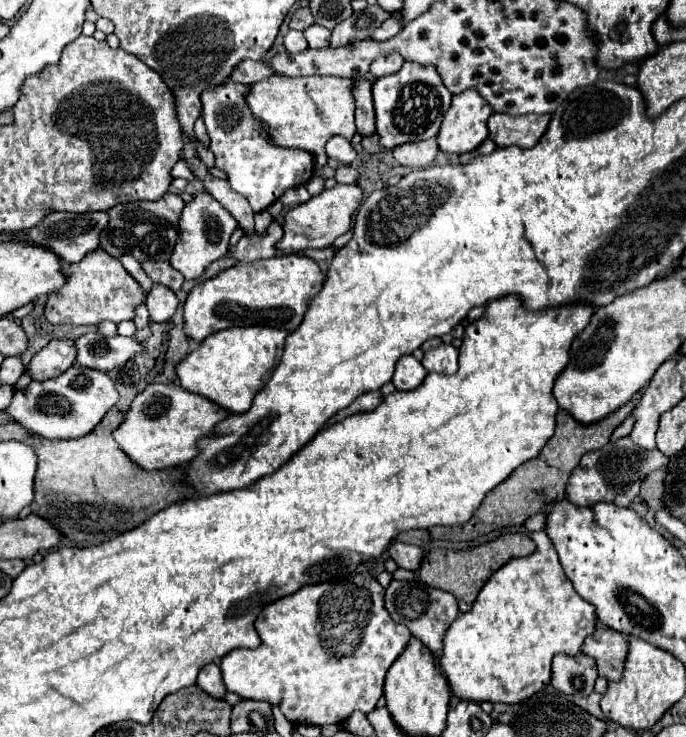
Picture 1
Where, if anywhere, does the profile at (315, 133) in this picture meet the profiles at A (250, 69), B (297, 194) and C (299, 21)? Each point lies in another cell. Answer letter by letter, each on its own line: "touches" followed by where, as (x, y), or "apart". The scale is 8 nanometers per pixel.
A: touches (261, 80)
B: apart
C: apart

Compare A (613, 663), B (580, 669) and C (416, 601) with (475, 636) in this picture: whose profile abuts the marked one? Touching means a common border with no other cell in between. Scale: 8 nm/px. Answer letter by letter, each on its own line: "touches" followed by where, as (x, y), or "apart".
A: touches (586, 638)
B: touches (551, 662)
C: touches (445, 634)

